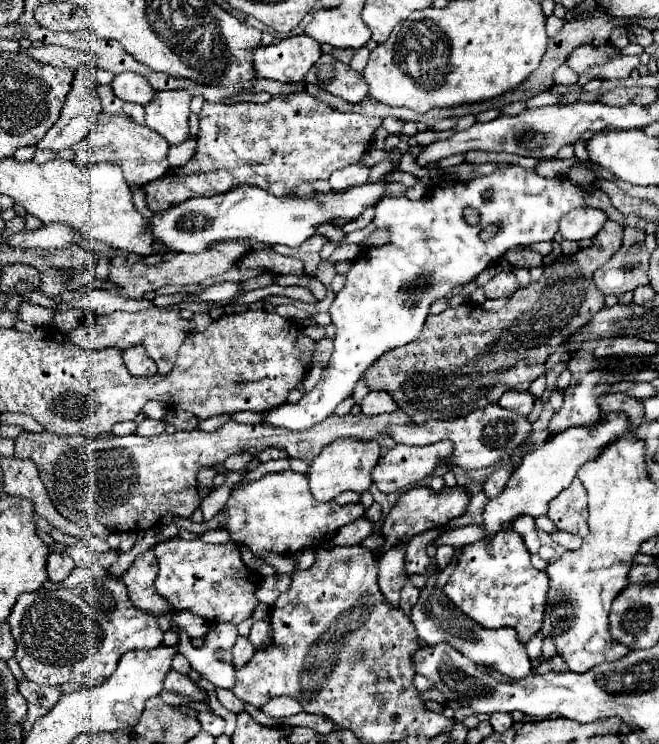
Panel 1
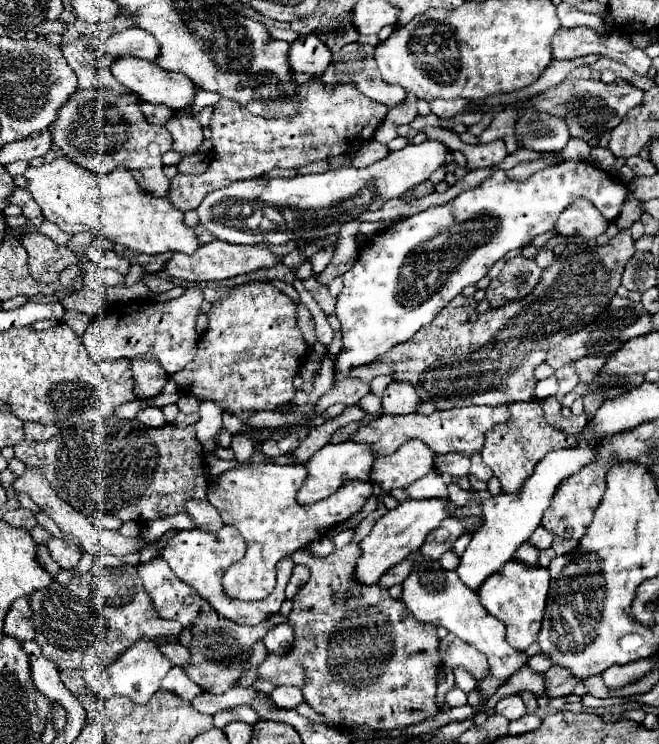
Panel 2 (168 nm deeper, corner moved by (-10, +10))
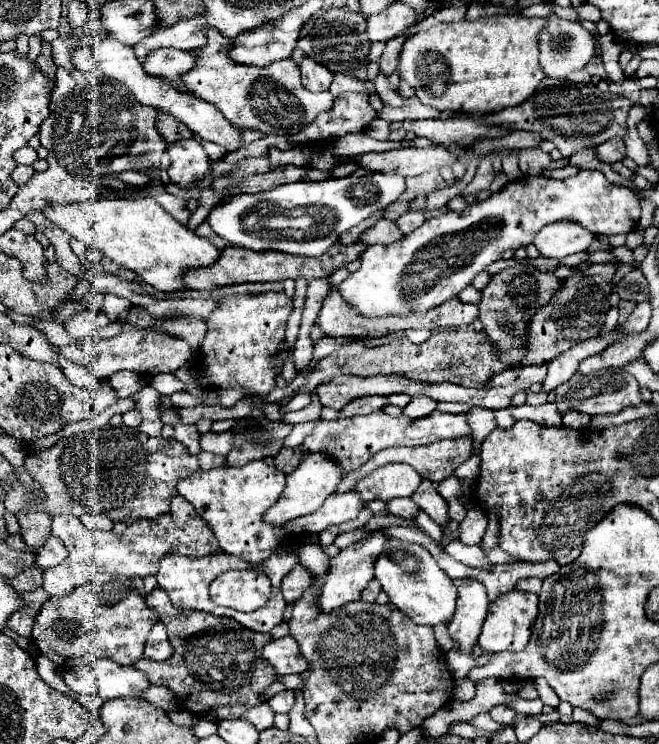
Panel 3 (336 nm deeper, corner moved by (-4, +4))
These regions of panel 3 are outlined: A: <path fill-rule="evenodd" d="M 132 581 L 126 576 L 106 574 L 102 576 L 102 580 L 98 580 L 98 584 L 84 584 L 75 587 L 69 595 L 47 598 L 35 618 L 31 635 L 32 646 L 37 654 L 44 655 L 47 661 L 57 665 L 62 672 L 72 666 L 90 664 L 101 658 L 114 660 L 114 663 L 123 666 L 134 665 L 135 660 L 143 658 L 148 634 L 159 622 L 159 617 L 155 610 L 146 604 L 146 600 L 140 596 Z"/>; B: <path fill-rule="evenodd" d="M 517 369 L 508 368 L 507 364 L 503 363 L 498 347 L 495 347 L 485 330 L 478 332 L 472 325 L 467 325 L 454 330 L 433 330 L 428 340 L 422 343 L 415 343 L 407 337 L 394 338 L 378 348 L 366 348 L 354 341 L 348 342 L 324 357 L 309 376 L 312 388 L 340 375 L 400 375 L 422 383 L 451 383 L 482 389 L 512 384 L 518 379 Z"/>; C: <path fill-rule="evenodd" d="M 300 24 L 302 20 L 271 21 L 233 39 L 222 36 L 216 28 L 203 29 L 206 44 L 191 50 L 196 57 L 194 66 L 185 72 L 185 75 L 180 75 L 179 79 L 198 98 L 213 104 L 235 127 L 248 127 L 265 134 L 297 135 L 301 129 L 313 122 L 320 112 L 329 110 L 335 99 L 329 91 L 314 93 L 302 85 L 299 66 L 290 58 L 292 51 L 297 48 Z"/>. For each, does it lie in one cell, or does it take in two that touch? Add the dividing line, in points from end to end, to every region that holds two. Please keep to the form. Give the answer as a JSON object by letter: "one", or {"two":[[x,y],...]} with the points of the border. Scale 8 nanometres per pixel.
{"A":"one","B":{"two":[[507,368],[493,375],[486,382],[485,386]]},"C":{"two":[[231,39],[229,56],[237,63],[248,63],[261,67],[286,56],[289,57]]}}

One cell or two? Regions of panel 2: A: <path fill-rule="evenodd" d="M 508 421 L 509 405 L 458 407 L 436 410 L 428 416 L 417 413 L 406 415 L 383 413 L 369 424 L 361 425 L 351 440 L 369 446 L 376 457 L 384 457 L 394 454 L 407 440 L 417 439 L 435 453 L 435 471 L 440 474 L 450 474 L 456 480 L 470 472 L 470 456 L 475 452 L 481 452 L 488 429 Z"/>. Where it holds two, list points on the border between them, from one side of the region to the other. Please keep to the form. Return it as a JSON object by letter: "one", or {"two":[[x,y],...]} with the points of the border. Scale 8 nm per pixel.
{"A":{"two":[[435,454],[460,452],[469,456]]}}

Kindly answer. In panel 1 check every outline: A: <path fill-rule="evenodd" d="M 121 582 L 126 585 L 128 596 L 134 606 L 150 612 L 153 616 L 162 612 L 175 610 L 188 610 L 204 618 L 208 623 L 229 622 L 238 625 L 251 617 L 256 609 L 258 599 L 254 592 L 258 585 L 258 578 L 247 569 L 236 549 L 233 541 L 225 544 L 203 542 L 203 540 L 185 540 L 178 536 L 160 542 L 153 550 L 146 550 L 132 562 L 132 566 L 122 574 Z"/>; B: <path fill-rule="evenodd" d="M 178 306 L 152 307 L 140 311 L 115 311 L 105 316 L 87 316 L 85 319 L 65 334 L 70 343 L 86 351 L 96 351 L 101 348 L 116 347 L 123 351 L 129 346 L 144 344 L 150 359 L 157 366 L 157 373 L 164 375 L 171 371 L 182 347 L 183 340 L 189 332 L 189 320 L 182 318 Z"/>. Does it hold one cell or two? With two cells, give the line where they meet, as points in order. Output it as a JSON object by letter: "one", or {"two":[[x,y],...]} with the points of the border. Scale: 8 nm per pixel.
{"A":{"two":[[153,548],[157,566],[153,586],[171,608]]},"B":"one"}

